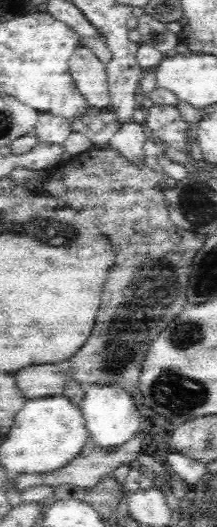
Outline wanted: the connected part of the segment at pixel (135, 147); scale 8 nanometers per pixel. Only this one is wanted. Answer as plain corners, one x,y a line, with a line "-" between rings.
133,118
120,126
110,140
109,148
122,154
129,162
137,166
145,166
145,150
143,144
148,138
143,123
136,123

